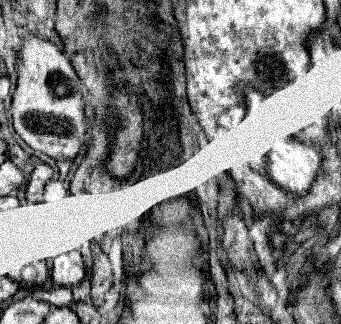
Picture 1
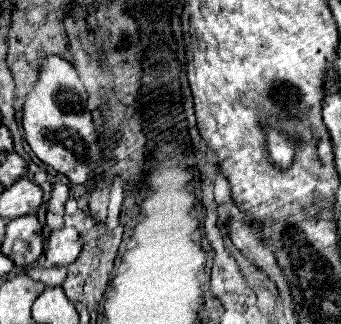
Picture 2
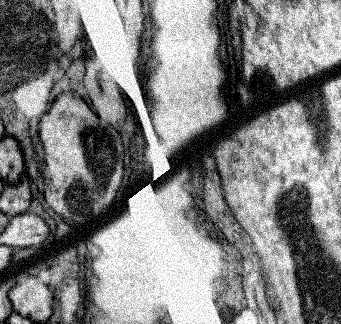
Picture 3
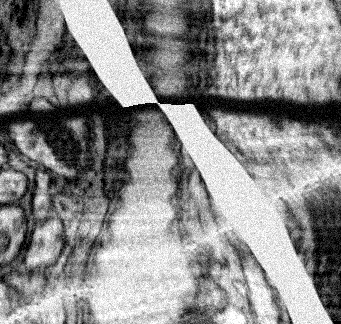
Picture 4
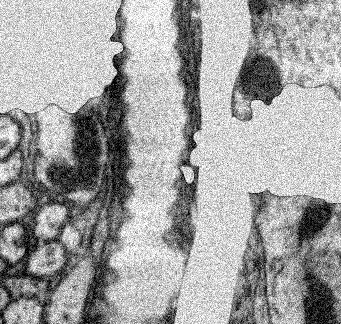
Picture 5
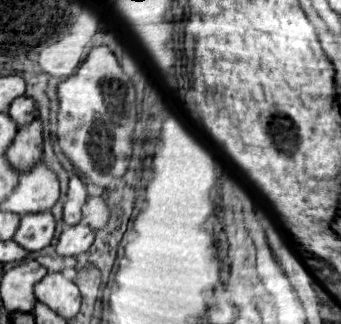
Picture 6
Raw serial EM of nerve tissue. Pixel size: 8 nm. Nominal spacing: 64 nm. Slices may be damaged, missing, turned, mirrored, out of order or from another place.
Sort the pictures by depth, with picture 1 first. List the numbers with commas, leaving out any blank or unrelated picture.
1, 2, 4, 6, 3, 5

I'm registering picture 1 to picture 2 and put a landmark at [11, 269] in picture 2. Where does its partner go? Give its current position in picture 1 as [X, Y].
[21, 294]

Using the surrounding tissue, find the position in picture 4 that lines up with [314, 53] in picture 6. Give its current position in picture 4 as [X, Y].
[337, 39]

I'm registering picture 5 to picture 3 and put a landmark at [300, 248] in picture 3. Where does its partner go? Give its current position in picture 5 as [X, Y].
[305, 266]

